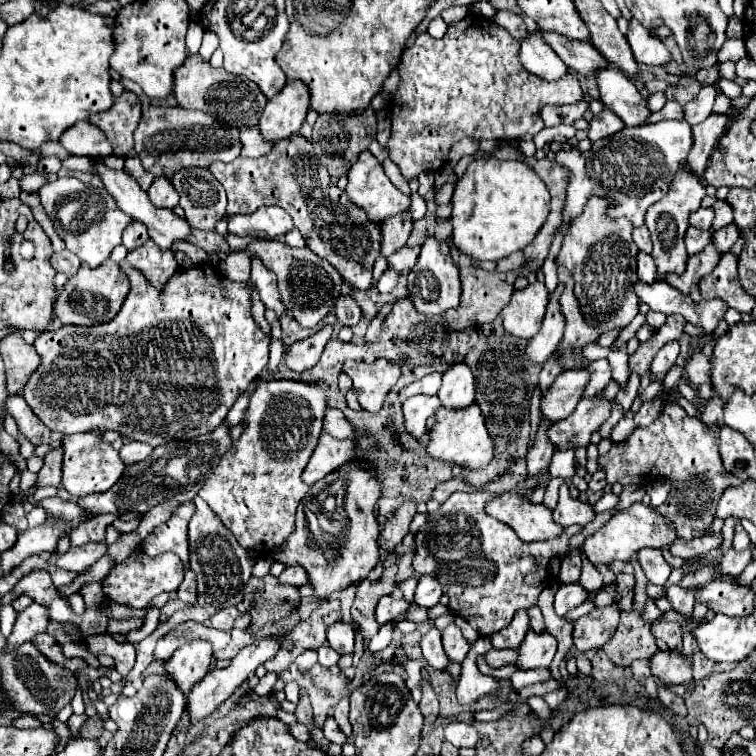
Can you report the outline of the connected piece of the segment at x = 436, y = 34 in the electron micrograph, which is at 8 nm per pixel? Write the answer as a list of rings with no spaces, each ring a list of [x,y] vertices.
[[[437,16],[437,18],[433,18],[433,20],[431,20],[431,24],[429,24],[427,32],[429,32],[433,38],[441,38],[441,36],[447,32],[447,24],[443,22],[443,18],[441,18],[441,16]]]

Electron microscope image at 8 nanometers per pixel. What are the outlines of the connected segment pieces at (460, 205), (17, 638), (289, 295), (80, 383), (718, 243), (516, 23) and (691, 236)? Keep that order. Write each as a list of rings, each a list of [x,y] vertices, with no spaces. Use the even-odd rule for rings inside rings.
[[[475,158],[453,194],[453,242],[455,246],[475,258],[475,260],[501,260],[517,250],[523,250],[549,214],[551,194],[545,182],[533,172],[533,168],[519,160],[499,160],[499,158]]]
[[[33,602],[29,608],[17,614],[17,622],[13,626],[11,636],[7,638],[5,652],[13,652],[13,648],[19,648],[25,640],[33,640],[37,634],[45,632],[47,622],[49,622],[49,608]]]
[[[257,240],[249,246],[257,256],[261,256],[265,266],[277,274],[281,302],[303,328],[313,328],[331,312],[331,306],[341,296],[343,278],[327,260],[319,258],[309,248],[297,250],[281,240]]]
[[[121,260],[119,268],[129,276],[131,290],[113,322],[93,328],[61,326],[55,332],[43,332],[35,340],[41,364],[25,384],[27,404],[53,432],[115,430],[127,440],[147,442],[153,448],[213,432],[269,362],[271,338],[251,318],[251,286],[215,276],[215,268],[209,264],[193,264],[189,268],[179,266],[165,288],[157,290],[127,260]]]
[[[731,222],[729,226],[725,226],[725,228],[715,232],[715,248],[723,254],[723,252],[727,252],[735,244],[735,240],[739,236],[741,236],[741,232],[737,232],[737,226]]]
[[[499,10],[493,16],[493,22],[501,28],[505,28],[509,34],[513,34],[517,40],[521,40],[527,34],[527,26],[523,24],[523,18],[519,14],[513,14],[509,10]]]
[[[689,226],[687,232],[685,232],[685,246],[687,246],[689,256],[701,252],[701,248],[705,248],[709,244],[709,240],[711,240],[709,230],[697,230],[697,228]]]

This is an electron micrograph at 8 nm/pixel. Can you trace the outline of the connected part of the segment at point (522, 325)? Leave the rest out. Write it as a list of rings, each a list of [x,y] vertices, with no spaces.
[[[543,282],[529,284],[525,290],[515,290],[511,302],[501,310],[505,330],[525,340],[533,338],[541,328],[547,298],[549,292]]]

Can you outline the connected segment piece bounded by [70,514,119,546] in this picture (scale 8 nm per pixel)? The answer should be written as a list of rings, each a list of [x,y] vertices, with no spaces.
[[[101,514],[95,518],[79,525],[70,533],[72,546],[81,546],[89,542],[100,542],[105,540],[105,530],[119,518],[117,514]]]

